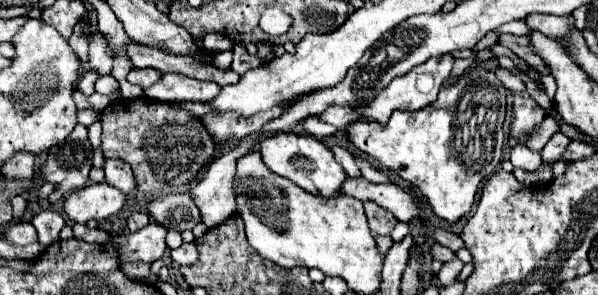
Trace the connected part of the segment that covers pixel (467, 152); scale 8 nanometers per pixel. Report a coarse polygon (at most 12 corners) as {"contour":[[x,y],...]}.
{"contour":[[464,72],[432,106],[346,136],[456,224],[502,162],[506,88]]}

